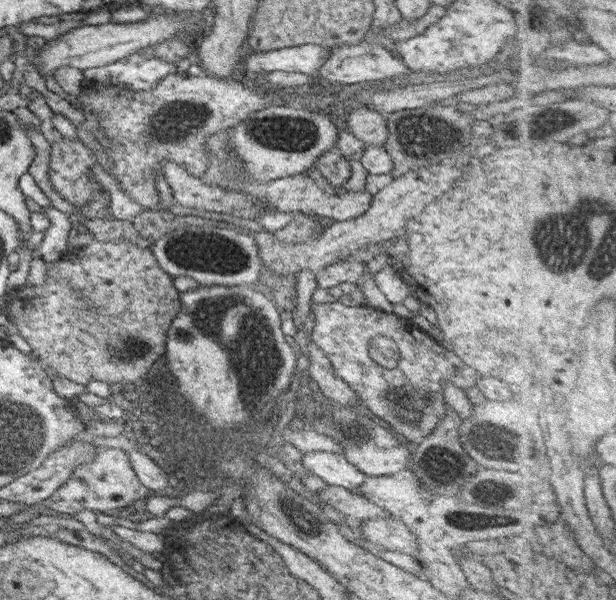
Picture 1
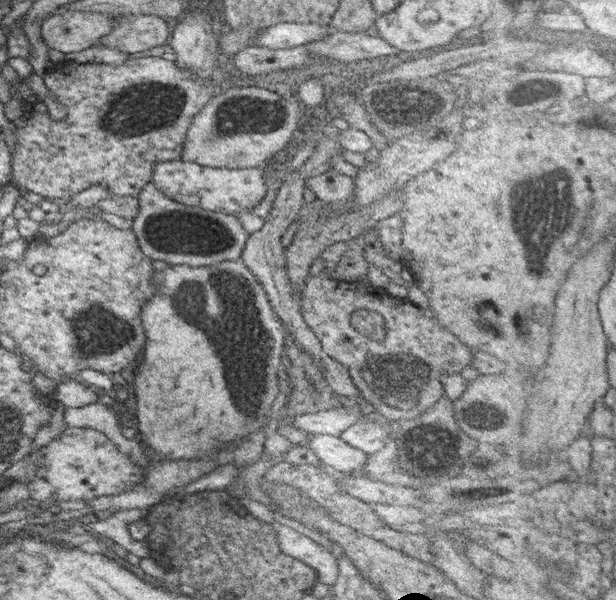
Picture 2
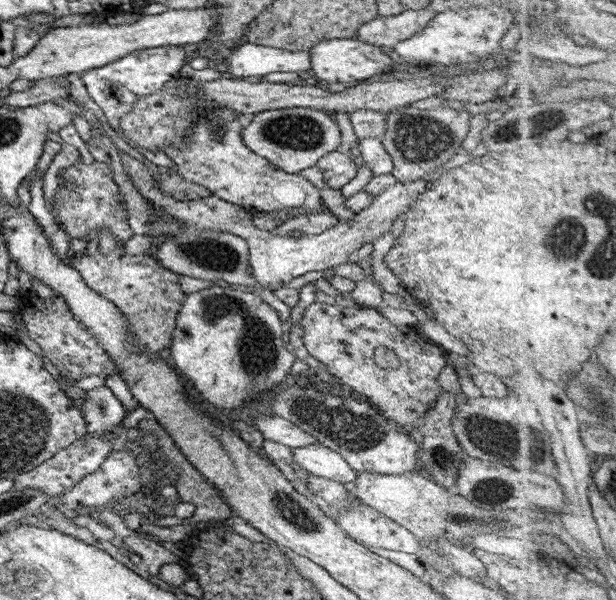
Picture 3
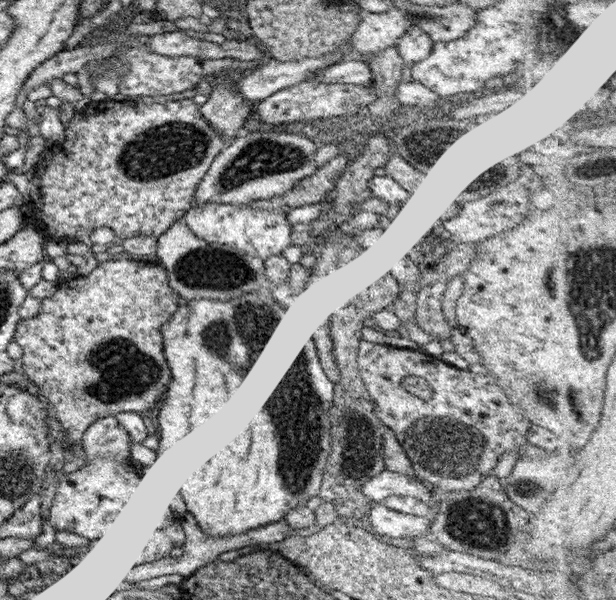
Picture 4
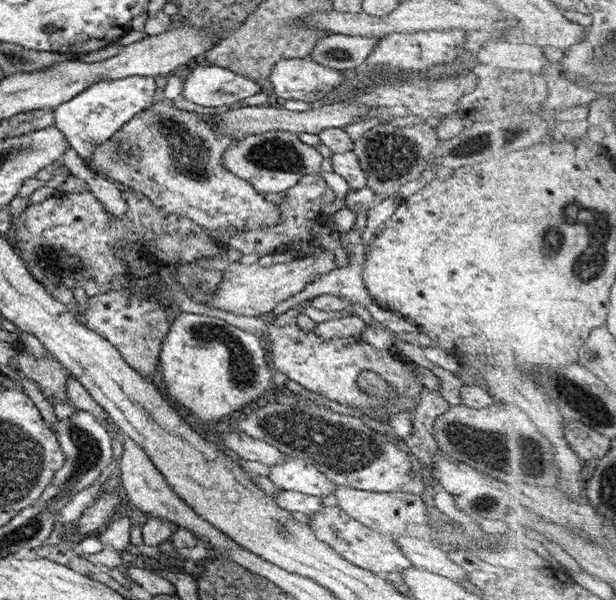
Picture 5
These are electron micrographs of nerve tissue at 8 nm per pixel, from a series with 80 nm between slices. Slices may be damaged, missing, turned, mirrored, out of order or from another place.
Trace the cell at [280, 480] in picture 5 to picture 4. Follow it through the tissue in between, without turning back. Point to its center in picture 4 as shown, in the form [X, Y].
[395, 525]

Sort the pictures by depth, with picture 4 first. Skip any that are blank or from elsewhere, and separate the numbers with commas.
4, 2, 1, 3, 5

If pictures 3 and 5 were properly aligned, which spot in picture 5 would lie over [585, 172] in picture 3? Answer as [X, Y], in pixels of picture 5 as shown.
[560, 180]

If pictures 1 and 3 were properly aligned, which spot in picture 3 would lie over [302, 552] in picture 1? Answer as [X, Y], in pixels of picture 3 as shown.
[302, 552]

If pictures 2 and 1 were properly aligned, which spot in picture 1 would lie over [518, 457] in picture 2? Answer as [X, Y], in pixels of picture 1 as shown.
[527, 488]

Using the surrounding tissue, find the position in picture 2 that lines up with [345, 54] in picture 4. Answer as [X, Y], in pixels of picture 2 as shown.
[314, 13]

